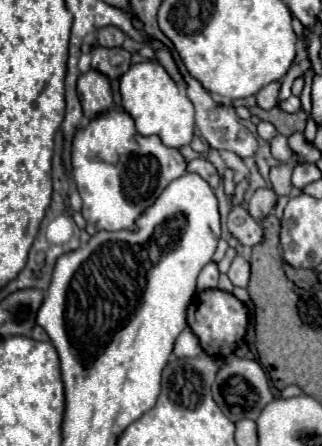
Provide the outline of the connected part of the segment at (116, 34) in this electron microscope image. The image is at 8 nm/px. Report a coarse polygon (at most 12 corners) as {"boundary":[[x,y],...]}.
{"boundary":[[114,25],[98,31],[98,45],[120,47],[126,33]]}

